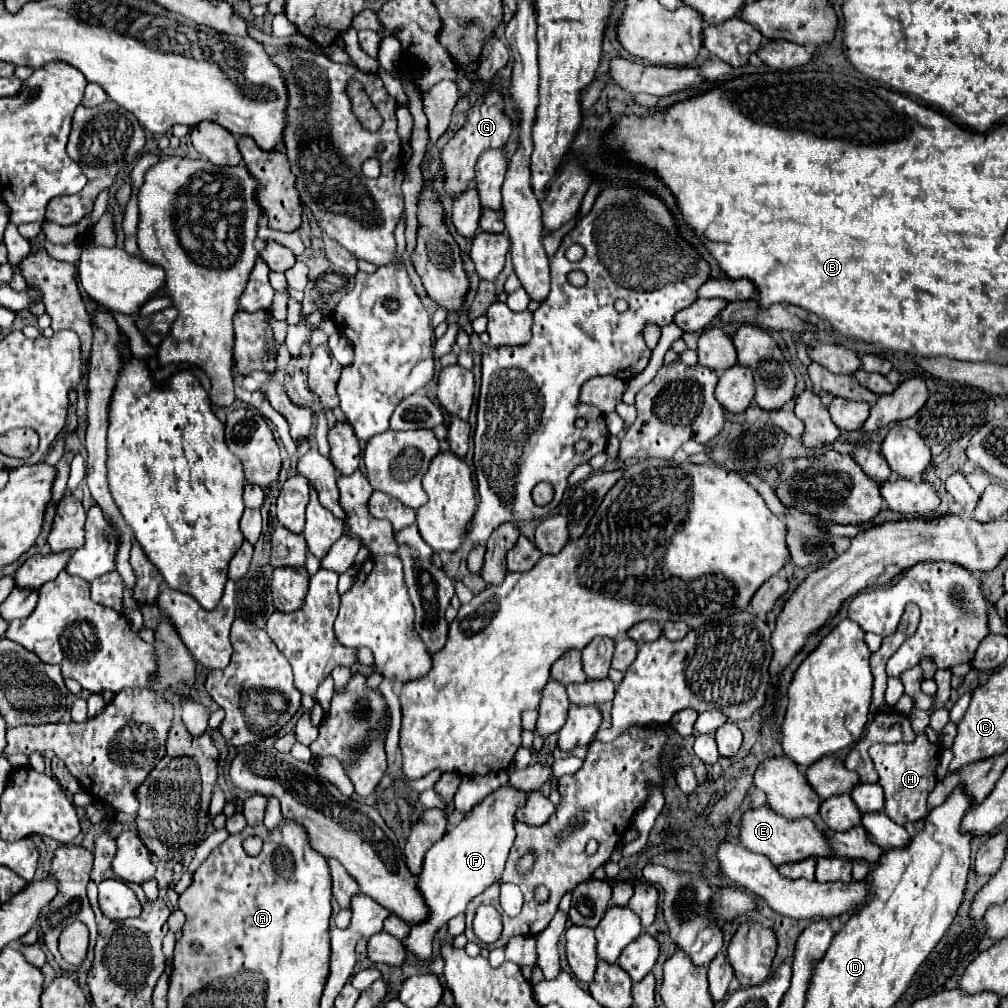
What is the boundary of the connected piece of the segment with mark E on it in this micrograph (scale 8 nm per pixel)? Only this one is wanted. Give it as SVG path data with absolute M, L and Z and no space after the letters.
M770 806L752 808L742 814L740 842L748 850L770 858L770 862L774 866L802 862L802 860L814 858L814 856L832 856L834 854L830 840L812 820L802 818L802 822L788 822L788 818L780 818L780 814L776 814Z

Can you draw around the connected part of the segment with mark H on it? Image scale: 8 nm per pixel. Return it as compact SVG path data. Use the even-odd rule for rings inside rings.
M920 734L912 744L876 744L870 750L876 772L880 774L880 786L884 788L886 806L884 814L900 826L912 826L926 816L926 798L936 786L936 766L940 762L940 748L930 744L926 734Z

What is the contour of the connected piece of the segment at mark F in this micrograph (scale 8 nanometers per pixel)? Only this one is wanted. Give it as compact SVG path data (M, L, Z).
M500 786L498 790L488 794L478 806L474 806L456 828L452 828L440 842L436 842L426 852L424 870L422 874L418 874L418 886L424 894L424 900L428 902L428 908L432 910L432 916L428 916L428 922L412 926L410 936L402 942L416 960L428 960L432 954L432 940L436 930L456 914L462 914L476 894L500 880L508 852L516 838L514 816L516 810L526 804L526 798L528 792L524 790L518 790L514 786Z

